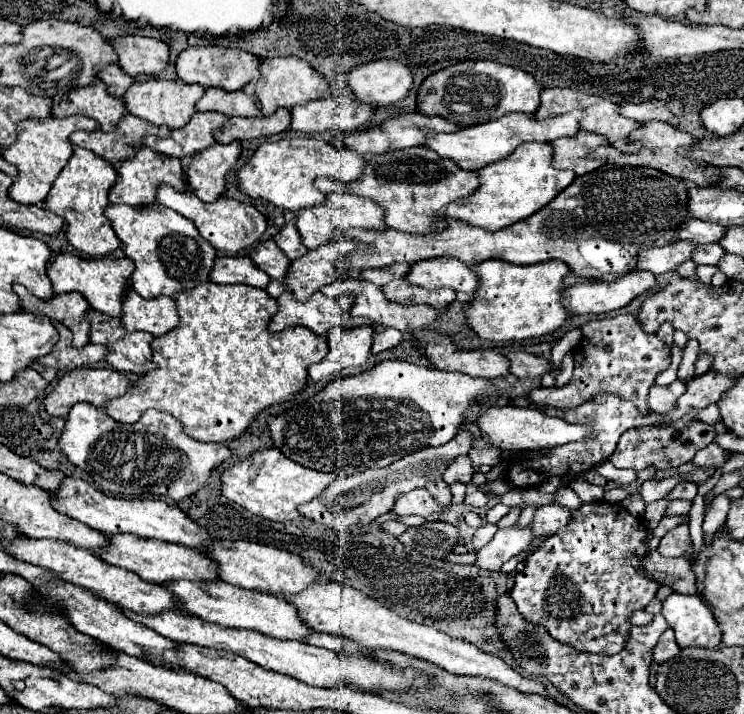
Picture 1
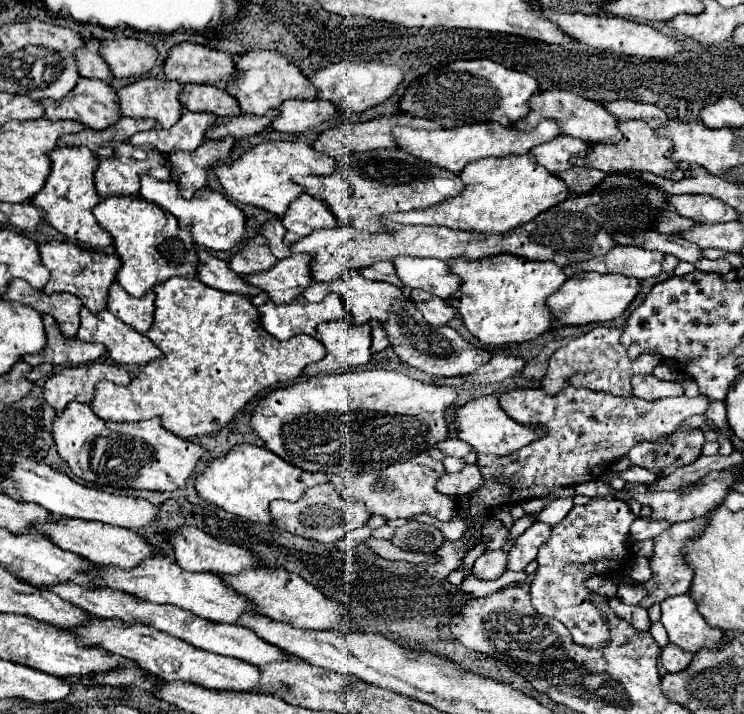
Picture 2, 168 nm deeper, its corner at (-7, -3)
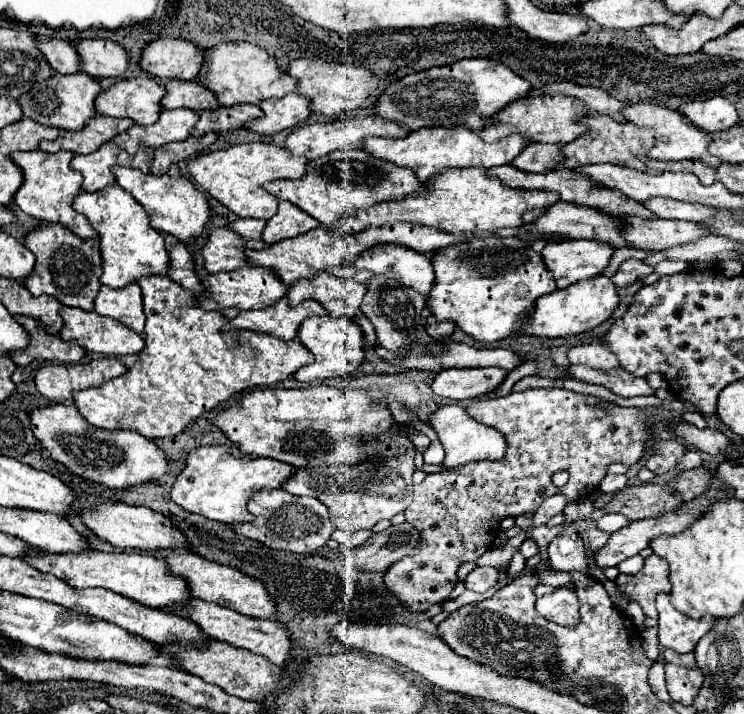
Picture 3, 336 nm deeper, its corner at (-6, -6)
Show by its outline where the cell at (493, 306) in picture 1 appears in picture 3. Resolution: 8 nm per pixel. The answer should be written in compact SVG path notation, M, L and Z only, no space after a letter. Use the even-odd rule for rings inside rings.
M490 235L480 239L468 239L468 243L448 247L444 255L432 259L432 265L436 271L436 285L434 291L428 293L428 307L432 309L436 319L454 321L464 333L480 343L496 343L506 337L520 335L522 325L532 317L536 299L558 289L548 267L544 265L544 259L540 259L540 253L536 253L530 243L526 245L526 241L518 237Z

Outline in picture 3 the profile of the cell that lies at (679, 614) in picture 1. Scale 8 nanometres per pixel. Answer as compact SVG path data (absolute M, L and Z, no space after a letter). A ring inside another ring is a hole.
M660 593L656 597L658 607L658 637L664 647L670 647L678 653L692 653L696 643L712 629L714 619L708 615L708 619L694 621L688 615L674 609L670 595Z

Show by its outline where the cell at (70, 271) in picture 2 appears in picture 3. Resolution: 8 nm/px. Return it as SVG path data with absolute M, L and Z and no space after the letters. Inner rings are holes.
M40 225L26 235L24 245L36 255L34 273L26 279L26 289L32 295L52 295L62 305L80 307L84 311L94 311L94 299L102 287L102 255L98 249L98 239L80 239L62 225Z

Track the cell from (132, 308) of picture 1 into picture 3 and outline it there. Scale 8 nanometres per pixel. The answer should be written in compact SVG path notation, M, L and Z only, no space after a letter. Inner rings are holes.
M132 283L122 289L112 289L102 285L98 297L94 299L94 309L104 315L120 321L136 333L144 331L146 315L142 303L142 289L138 283Z

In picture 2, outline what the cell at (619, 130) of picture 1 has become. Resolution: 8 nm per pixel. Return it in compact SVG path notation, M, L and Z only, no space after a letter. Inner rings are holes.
M545 90L545 92L535 92L533 100L529 102L529 108L533 108L533 112L525 118L525 120L517 120L517 124L513 128L529 131L543 119L555 120L561 128L561 134L565 136L573 136L585 142L605 142L605 144L617 144L621 140L621 132L617 128L617 120L597 102L585 100L573 92L565 92L565 90Z

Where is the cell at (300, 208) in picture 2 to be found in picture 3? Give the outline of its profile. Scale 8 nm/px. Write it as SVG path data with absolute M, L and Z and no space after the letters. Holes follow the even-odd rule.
M280 201L278 213L272 219L268 219L268 227L264 229L264 241L272 245L282 239L292 239L294 235L308 233L316 227L320 227L320 223L314 217L300 211L294 203Z

